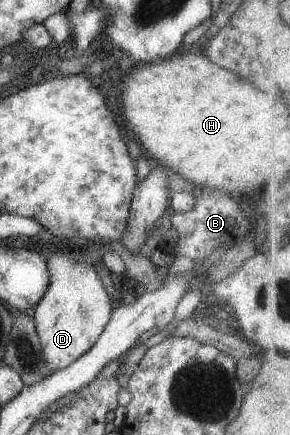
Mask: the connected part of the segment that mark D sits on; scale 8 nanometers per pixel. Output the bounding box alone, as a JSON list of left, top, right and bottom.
[30,254,112,372]

